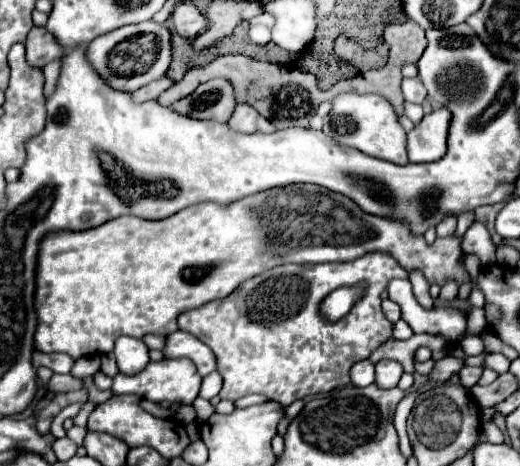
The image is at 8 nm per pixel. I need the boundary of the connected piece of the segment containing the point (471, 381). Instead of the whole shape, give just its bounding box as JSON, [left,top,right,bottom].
[460,367,482,387]

